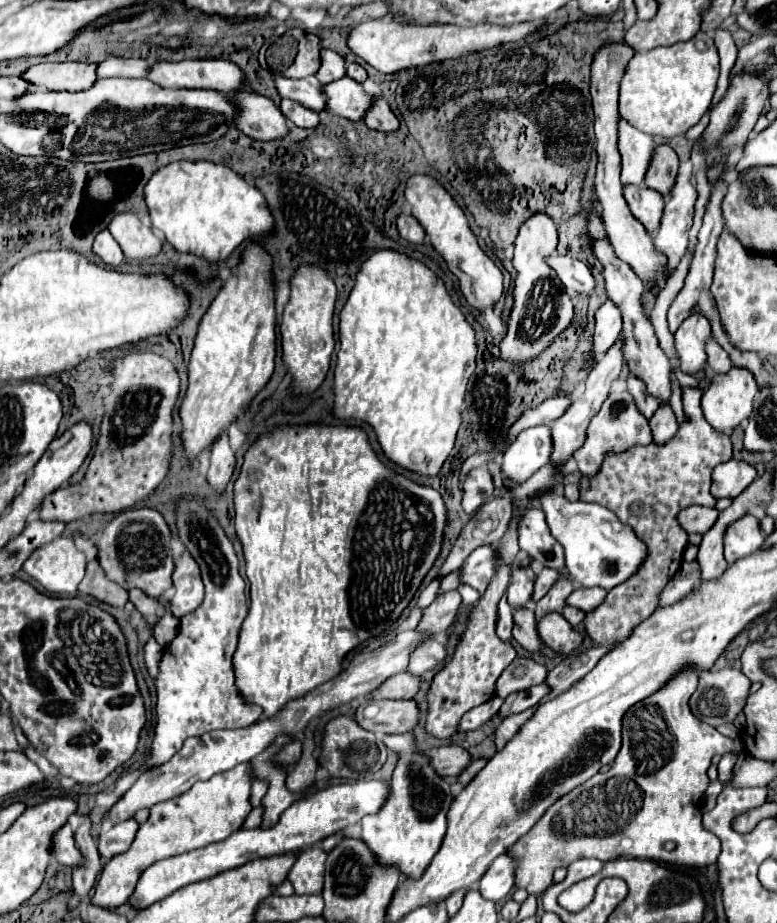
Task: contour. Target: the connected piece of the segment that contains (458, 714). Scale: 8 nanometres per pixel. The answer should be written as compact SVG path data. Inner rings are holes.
M512 519L508 533L498 543L498 551L502 557L502 561L498 565L498 573L490 581L486 593L476 603L476 607L470 615L468 631L462 635L462 641L458 643L454 657L450 659L450 663L442 671L438 671L438 675L434 677L434 681L430 685L430 691L428 691L430 711L426 717L426 731L438 739L448 739L454 733L458 733L458 725L460 725L462 715L466 711L470 711L472 707L482 705L496 695L498 675L516 659L516 649L496 635L496 605L498 605L498 601L504 593L504 587L508 583L510 565L518 559L518 553L520 553L518 535L514 529L516 529L516 521Z

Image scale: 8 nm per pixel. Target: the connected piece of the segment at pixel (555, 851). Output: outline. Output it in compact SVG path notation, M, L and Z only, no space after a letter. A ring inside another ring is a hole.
M688 669L668 681L666 687L656 691L652 697L636 703L628 709L622 721L622 749L618 751L614 763L606 773L596 773L586 783L578 785L574 791L558 799L542 819L522 837L510 853L518 857L516 887L526 889L530 895L540 895L552 885L552 873L558 867L568 867L576 859L594 857L600 861L612 861L626 857L626 837L628 837L628 857L656 859L668 865L688 865L706 867L716 863L720 841L712 831L702 827L702 797L710 783L706 771L714 755L724 755L726 751L742 753L744 747L736 739L720 735L714 727L696 719L688 707L690 695L698 687L698 673ZM674 841L676 849L666 851L664 843Z

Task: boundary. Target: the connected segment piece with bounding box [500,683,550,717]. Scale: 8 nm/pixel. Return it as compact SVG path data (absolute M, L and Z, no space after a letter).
M542 683L542 685L534 685L534 687L530 687L530 689L526 689L526 691L518 691L518 693L512 693L506 701L504 701L504 705L502 705L502 709L500 709L500 713L504 715L504 717L508 717L508 715L512 715L512 713L520 713L520 711L526 711L526 709L530 709L530 707L534 707L546 693L548 693L550 689L548 689L548 685L546 683Z

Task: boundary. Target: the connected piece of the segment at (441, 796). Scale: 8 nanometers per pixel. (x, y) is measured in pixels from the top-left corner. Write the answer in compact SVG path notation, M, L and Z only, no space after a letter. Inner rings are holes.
M414 733L384 735L384 743L388 749L398 753L398 763L388 783L390 795L374 815L366 815L362 819L360 837L376 853L382 865L400 867L402 877L420 877L446 835L446 813L454 795L450 791L450 783L430 765L430 757L418 749Z

